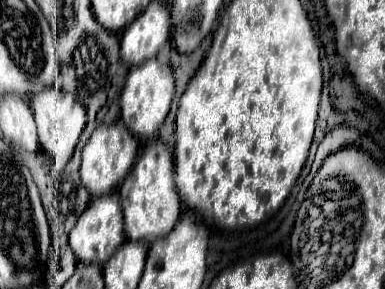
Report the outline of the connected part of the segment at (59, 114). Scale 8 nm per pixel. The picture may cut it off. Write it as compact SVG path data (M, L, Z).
M44 89L40 93L36 93L32 99L30 99L30 107L32 107L32 113L34 113L34 119L36 119L36 127L38 127L38 141L42 145L42 151L50 157L52 165L56 171L62 171L66 167L66 163L70 161L74 149L76 149L76 143L78 143L78 137L86 125L86 111L84 111L84 105L74 97L74 95L68 95L60 89Z

